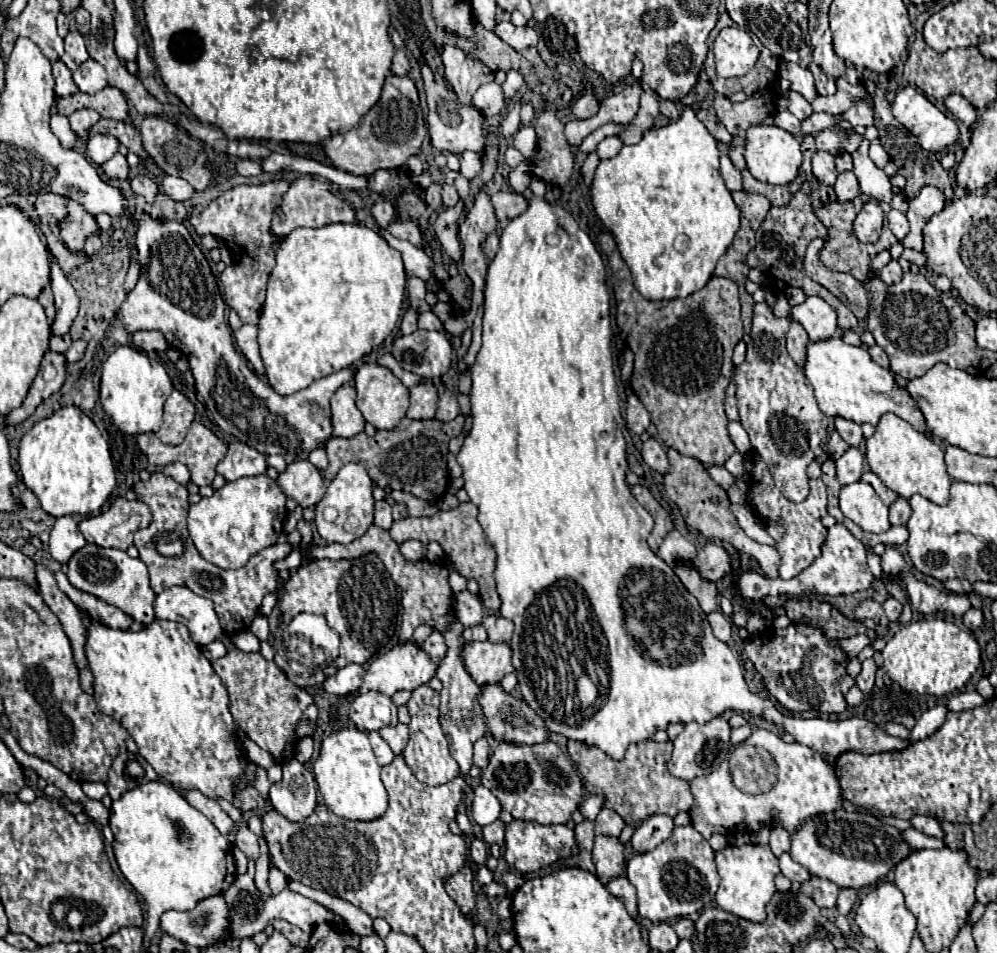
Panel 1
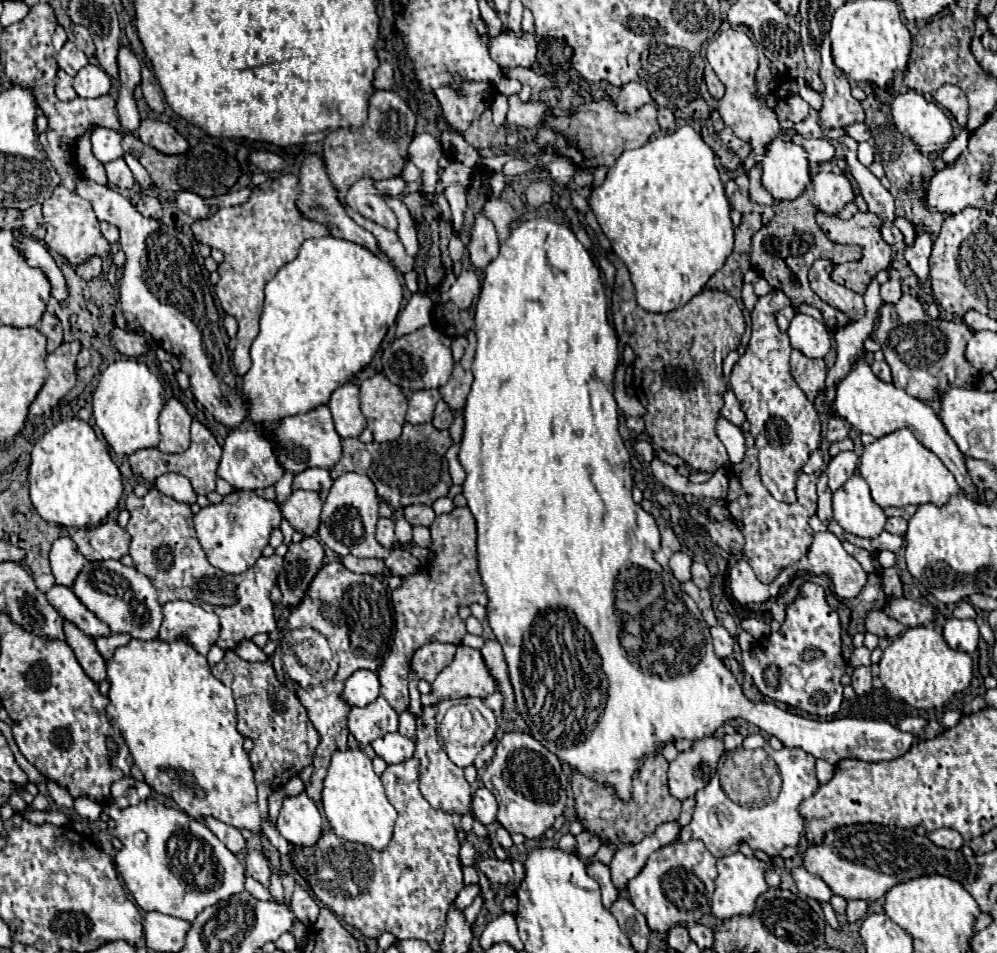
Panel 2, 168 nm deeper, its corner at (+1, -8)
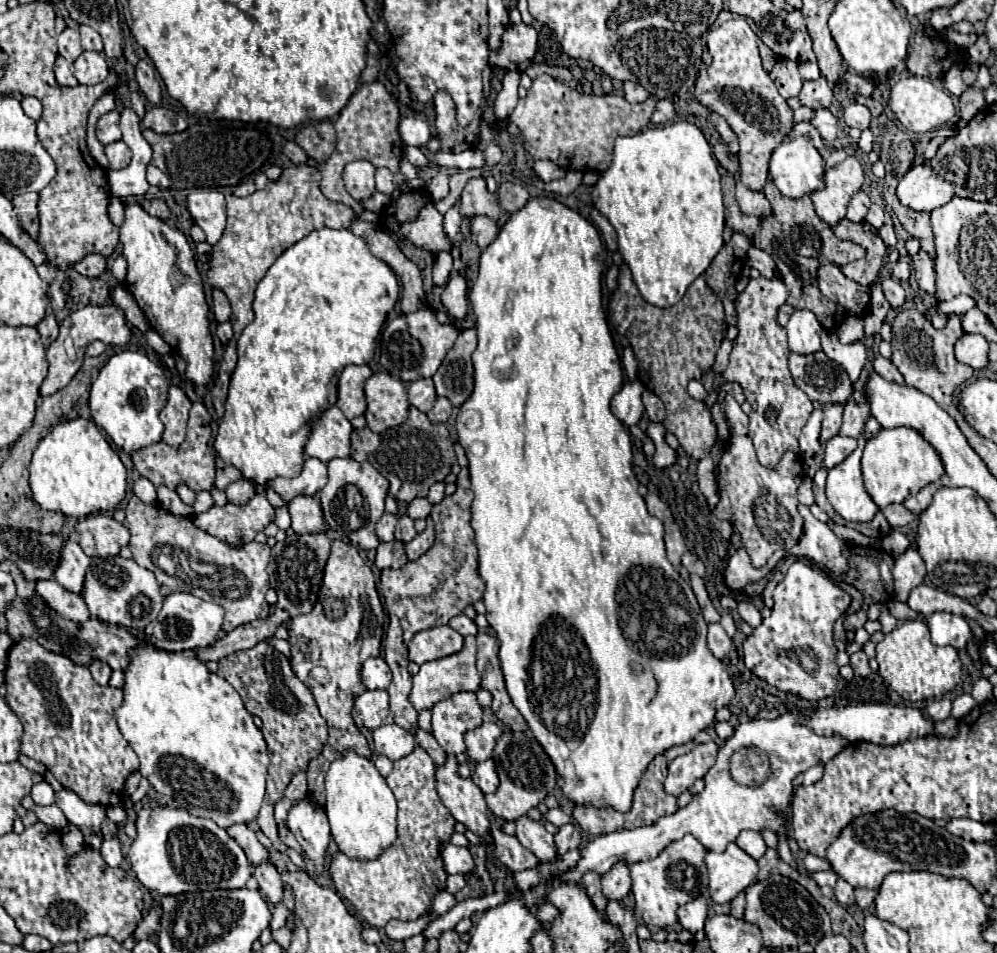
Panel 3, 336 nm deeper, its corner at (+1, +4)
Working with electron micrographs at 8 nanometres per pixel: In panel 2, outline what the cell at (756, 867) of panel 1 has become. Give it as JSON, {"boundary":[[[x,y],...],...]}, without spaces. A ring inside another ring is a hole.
{"boundary":[[[734,852],[730,856],[724,856],[716,864],[718,878],[716,878],[716,892],[712,896],[712,914],[720,920],[732,918],[732,916],[752,916],[758,896],[762,896],[768,890],[766,884],[766,872],[774,870],[774,860],[760,860],[756,856],[748,858],[740,852]]]}

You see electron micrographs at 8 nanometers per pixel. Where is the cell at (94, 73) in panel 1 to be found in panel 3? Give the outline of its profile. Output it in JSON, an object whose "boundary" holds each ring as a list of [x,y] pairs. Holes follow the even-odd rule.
{"boundary":[[[82,52],[74,60],[74,76],[80,84],[94,86],[106,80],[108,76],[108,64],[102,52]]]}

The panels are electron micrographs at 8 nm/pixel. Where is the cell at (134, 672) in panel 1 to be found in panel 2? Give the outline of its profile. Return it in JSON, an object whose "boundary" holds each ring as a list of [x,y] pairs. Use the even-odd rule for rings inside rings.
{"boundary":[[[130,640],[130,644],[116,648],[114,656],[106,660],[106,674],[110,684],[106,716],[110,724],[120,730],[150,788],[174,798],[180,810],[196,820],[202,816],[214,816],[234,828],[248,828],[250,832],[260,830],[262,818],[256,800],[254,770],[242,748],[244,738],[236,730],[236,704],[232,690],[212,676],[206,658],[184,640]]]}

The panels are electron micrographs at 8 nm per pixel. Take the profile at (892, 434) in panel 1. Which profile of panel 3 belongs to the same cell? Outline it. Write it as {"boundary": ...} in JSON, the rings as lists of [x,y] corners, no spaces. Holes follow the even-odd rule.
{"boundary":[[[892,428],[880,430],[872,440],[864,446],[862,456],[862,476],[864,488],[874,500],[874,504],[882,510],[888,504],[904,502],[910,496],[916,496],[920,488],[932,482],[940,482],[944,474],[944,466],[936,450],[912,428]]]}

